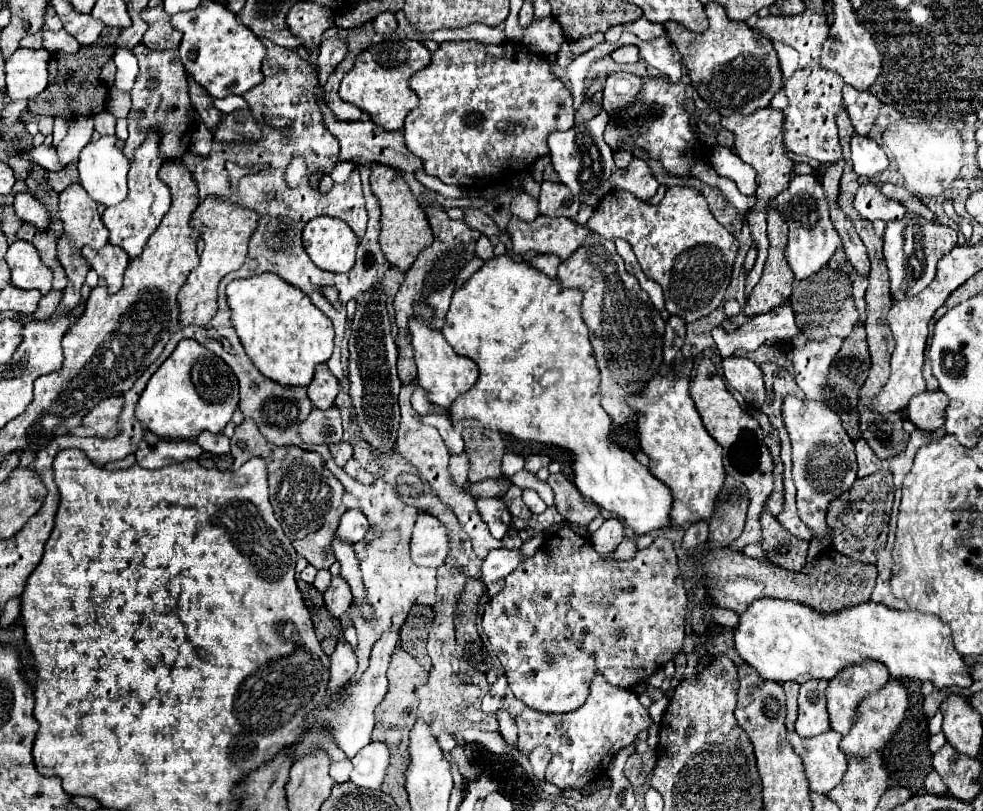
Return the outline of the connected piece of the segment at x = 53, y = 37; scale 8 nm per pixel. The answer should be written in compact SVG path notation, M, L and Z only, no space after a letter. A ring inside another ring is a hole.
M44 28L42 40L44 40L44 42L42 42L42 48L44 48L44 50L50 50L50 52L66 52L66 54L74 54L74 52L80 48L80 44L78 44L68 32L64 32L64 30L52 32L52 30Z

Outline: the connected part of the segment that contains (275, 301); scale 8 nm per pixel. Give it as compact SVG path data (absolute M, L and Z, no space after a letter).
M260 274L230 282L226 288L226 302L232 326L246 354L266 378L284 386L308 386L314 368L332 356L332 322L318 312L306 294L280 280L276 274Z

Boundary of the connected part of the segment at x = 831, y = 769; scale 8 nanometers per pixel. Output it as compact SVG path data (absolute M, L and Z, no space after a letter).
M788 730L786 740L792 746L792 750L802 758L804 772L812 792L826 794L840 784L846 772L848 758L838 748L842 740L838 732L828 730L812 738L802 738L796 732Z

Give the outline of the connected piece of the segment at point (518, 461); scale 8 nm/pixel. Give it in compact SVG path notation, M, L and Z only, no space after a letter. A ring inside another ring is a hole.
M512 452L504 454L504 458L502 458L502 472L504 472L506 478L512 478L512 476L514 476L516 472L520 472L522 468L524 468L524 458L522 458L522 456L512 454Z

